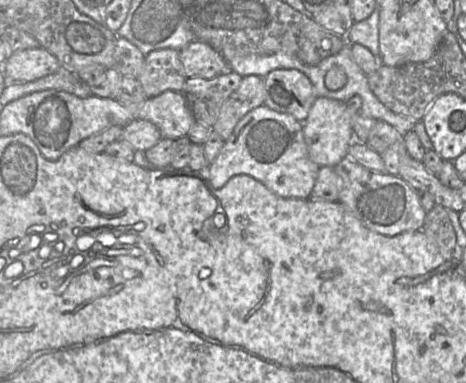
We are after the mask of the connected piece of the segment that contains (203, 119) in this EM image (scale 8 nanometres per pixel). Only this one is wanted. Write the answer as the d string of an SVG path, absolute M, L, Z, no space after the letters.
M227 71L214 78L187 78L182 89L196 122L212 127L223 103L236 91L242 76Z

